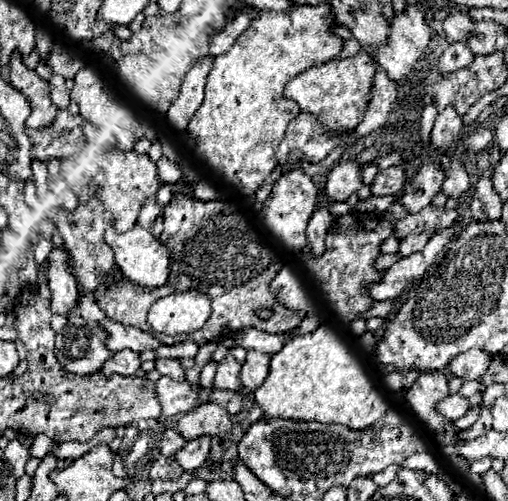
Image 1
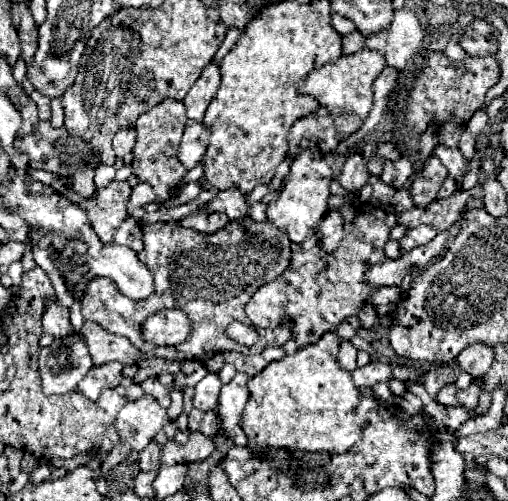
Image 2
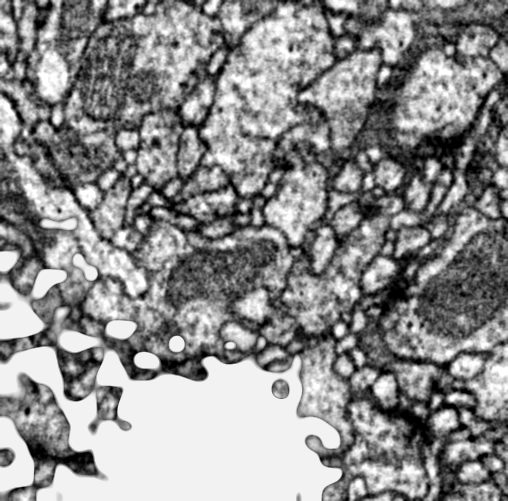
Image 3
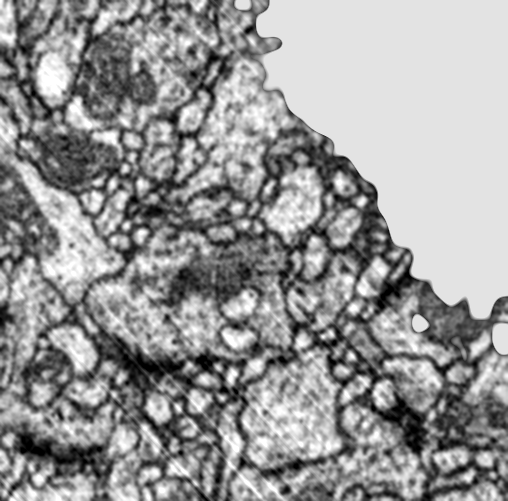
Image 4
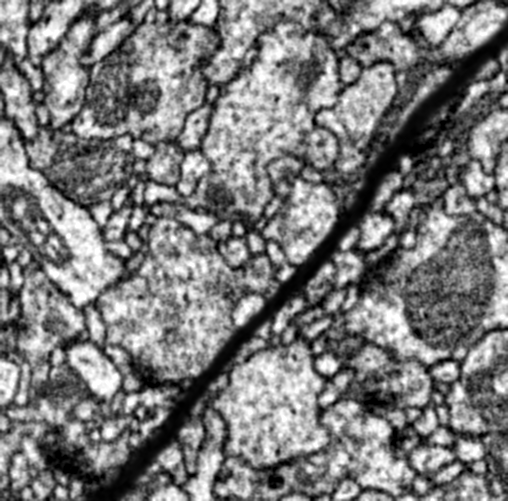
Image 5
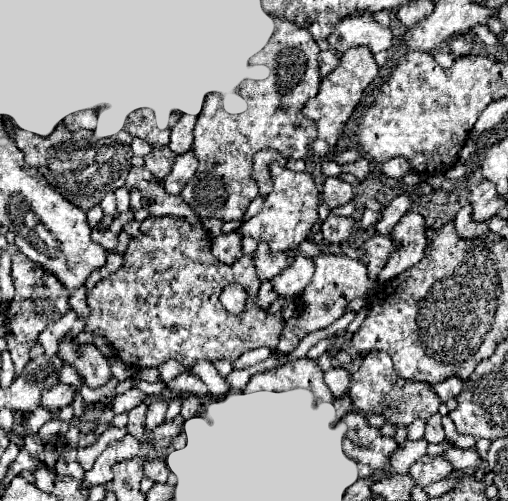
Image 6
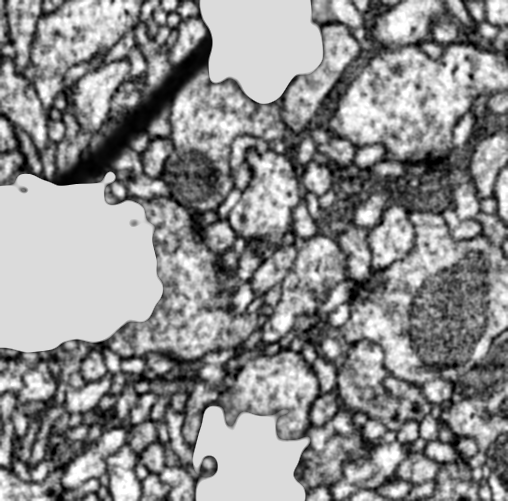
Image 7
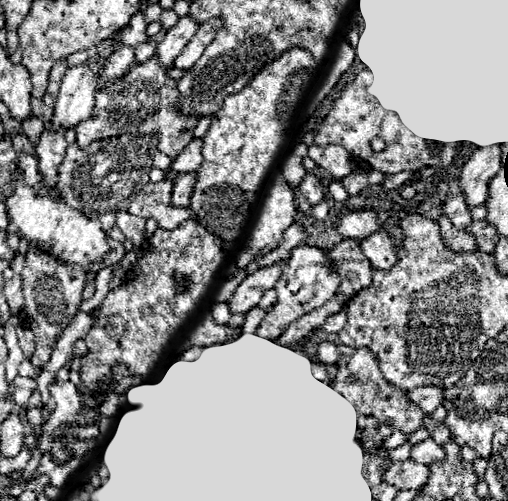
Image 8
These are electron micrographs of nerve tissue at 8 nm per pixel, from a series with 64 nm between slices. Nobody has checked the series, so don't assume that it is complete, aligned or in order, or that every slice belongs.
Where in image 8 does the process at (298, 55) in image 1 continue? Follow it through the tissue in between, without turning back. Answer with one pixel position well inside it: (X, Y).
(272, 126)

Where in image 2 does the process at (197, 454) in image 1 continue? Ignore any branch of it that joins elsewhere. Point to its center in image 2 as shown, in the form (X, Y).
(170, 481)

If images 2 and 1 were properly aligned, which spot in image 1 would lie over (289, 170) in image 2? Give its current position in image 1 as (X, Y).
(271, 186)

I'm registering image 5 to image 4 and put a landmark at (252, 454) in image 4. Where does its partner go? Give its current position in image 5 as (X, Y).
(239, 443)

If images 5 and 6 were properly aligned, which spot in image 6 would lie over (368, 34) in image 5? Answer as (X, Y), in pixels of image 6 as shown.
(353, 20)

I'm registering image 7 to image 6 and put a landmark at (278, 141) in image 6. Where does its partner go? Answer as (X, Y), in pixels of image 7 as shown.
(259, 120)

